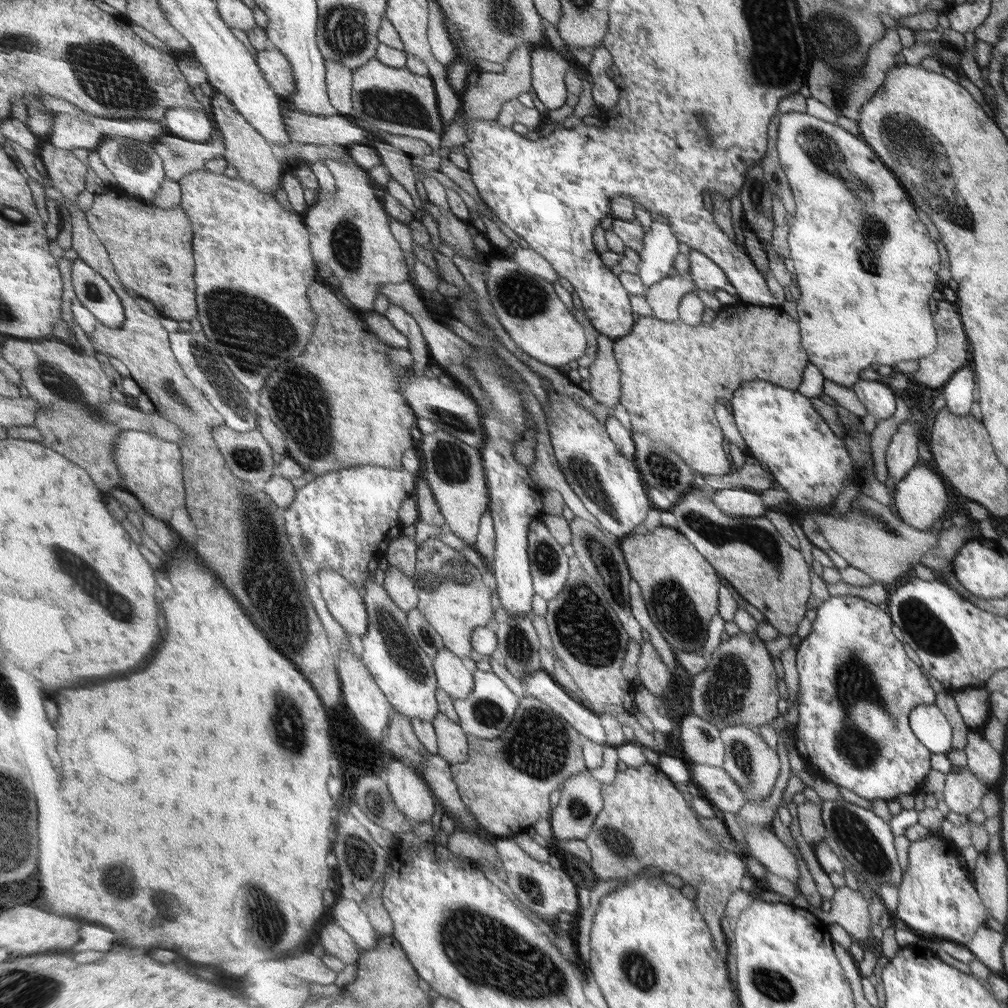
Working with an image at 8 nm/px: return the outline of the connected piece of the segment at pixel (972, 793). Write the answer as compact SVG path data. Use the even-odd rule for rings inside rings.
M959 768L945 775L942 795L948 810L957 814L969 814L980 805L988 785L979 780L969 769Z

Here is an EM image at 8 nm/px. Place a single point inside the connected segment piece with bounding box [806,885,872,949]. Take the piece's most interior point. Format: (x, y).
(848, 908)

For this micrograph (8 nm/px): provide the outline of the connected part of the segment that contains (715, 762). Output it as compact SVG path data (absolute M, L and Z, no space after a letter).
M687 715L679 721L684 754L690 763L720 767L724 746L719 730L700 716Z

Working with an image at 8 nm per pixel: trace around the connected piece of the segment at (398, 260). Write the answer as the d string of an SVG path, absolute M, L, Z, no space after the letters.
M342 149L344 161L335 159L323 159L323 164L329 168L331 174L335 177L336 187L334 199L327 197L317 197L315 203L305 214L306 225L310 230L310 239L312 242L312 253L317 264L327 264L334 270L334 276L340 281L340 290L344 296L361 310L372 310L375 306L377 292L380 292L380 286L383 283L402 283L411 281L413 273L409 270L409 264L405 260L405 252L401 244L395 240L391 232L389 214L385 211L382 201L377 198L368 174L359 166L359 163L351 156L348 149Z

